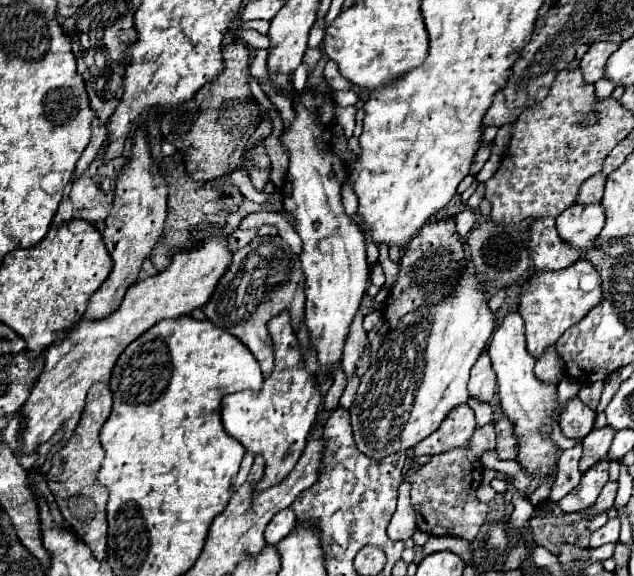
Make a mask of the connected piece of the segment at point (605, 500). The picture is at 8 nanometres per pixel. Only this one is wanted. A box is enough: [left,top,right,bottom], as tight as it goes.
[580,481,618,517]

